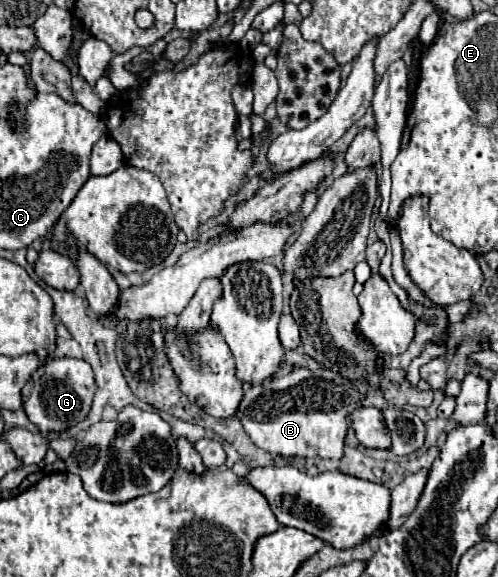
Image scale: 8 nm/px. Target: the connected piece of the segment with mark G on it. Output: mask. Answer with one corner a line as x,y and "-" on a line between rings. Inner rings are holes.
51,358
47,364
39,366
29,378
23,396
23,410
27,418
45,434
45,432
63,432
73,428
87,418
95,394
93,370
85,360
75,358

